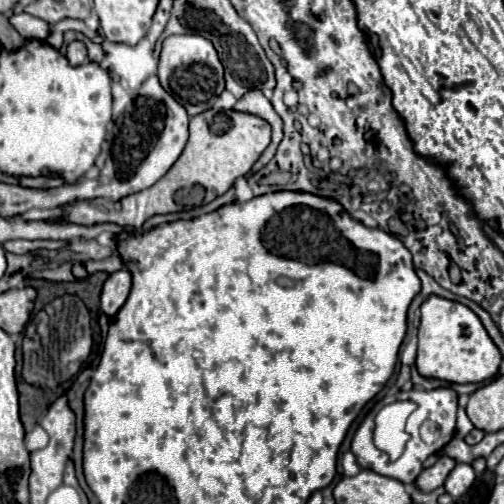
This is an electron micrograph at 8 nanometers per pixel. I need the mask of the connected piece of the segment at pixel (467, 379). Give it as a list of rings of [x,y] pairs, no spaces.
[[[431,295],[421,305],[419,349],[415,360],[417,371],[429,379],[449,383],[481,383],[499,373],[503,357],[487,335],[479,317],[463,303]]]

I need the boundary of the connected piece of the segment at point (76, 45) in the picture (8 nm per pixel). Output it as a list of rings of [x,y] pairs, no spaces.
[[[73,41],[69,47],[67,47],[67,59],[71,65],[81,65],[87,61],[87,49],[81,41]]]

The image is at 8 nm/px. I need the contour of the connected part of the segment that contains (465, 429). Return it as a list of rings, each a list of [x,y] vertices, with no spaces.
[[[459,409],[459,411],[457,411],[457,429],[455,429],[455,437],[461,437],[461,439],[463,439],[471,429],[473,429],[473,423],[469,421],[465,409]]]

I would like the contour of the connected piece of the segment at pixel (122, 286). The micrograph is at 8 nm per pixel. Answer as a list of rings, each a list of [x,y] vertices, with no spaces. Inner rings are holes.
[[[121,269],[113,275],[109,275],[109,279],[103,285],[103,293],[101,293],[101,311],[109,317],[113,317],[121,305],[127,301],[127,295],[131,291],[131,273],[129,269]]]

